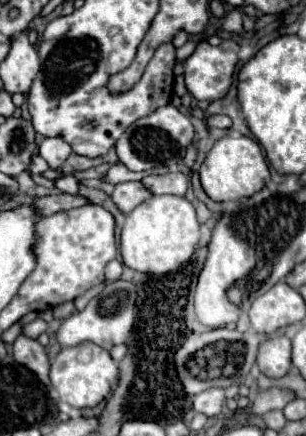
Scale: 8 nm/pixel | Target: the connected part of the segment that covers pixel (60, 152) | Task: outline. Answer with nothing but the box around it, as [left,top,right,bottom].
[38,137,72,169]

